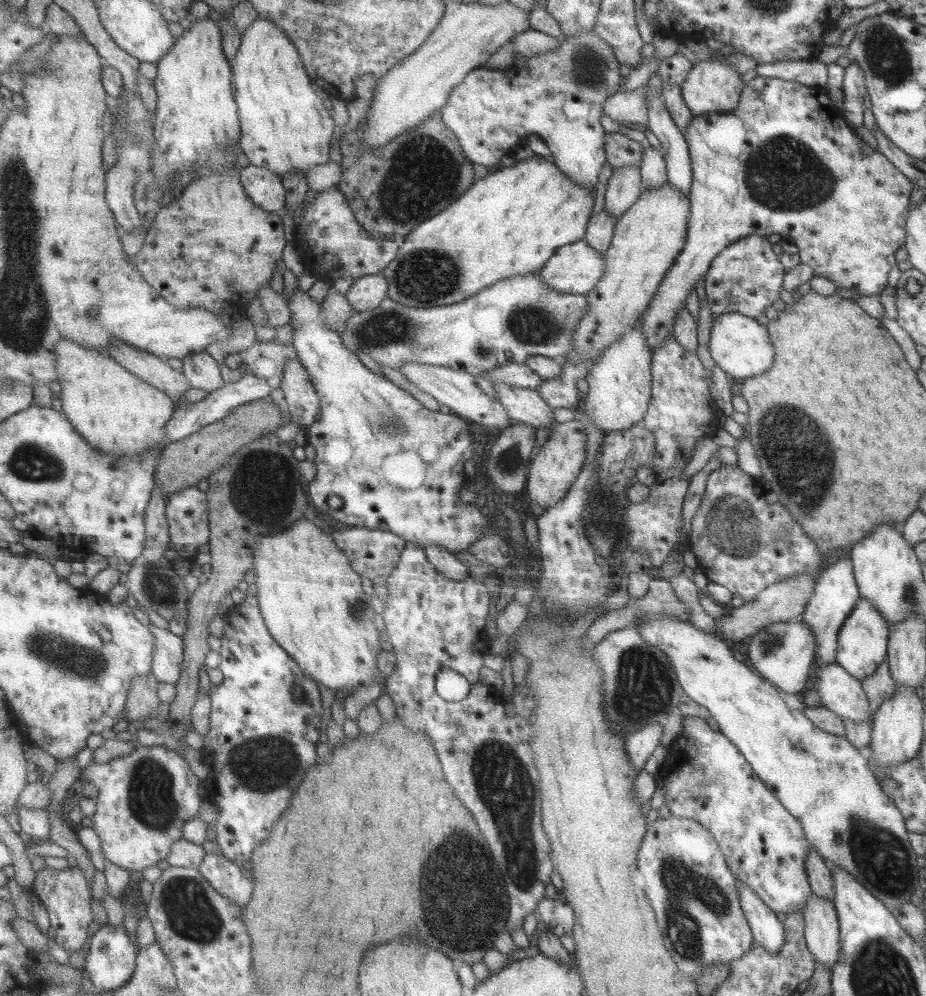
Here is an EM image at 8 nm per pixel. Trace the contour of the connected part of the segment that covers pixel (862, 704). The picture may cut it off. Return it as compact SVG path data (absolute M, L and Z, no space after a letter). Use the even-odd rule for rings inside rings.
M836 662L824 667L816 676L816 688L824 707L840 718L854 722L870 719L872 708L862 681L854 678Z

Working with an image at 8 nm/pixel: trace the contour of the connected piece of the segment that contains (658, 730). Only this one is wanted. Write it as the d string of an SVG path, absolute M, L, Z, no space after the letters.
M652 723L639 731L626 736L627 753L631 757L631 764L641 771L646 760L652 756L656 747L660 745L660 739L664 734L663 723Z

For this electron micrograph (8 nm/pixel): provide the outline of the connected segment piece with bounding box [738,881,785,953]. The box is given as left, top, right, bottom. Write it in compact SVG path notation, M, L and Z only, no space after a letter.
M739 881L739 900L745 918L748 920L755 945L760 945L770 953L778 952L785 941L785 923L752 891Z

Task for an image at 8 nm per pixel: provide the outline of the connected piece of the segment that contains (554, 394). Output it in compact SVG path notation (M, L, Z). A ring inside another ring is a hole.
M564 363L564 373L555 379L548 379L540 386L540 393L546 397L552 408L574 409L583 402L584 393L580 390L580 380L586 378L591 369L589 364Z

